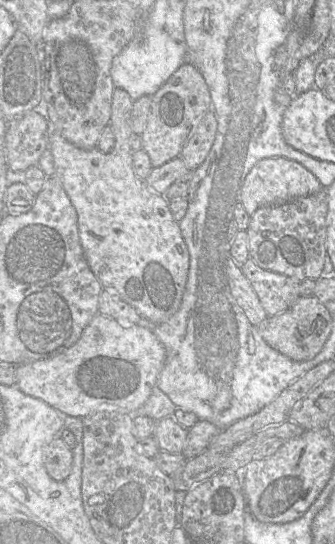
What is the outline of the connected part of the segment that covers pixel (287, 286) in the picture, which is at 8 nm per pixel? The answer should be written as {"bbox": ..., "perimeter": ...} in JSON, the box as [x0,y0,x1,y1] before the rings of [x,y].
{"bbox":[241,257,300,316],"perimeter":[[[250,257],[241,265],[241,269],[268,316],[283,313],[300,297],[300,281],[262,269]]]}

